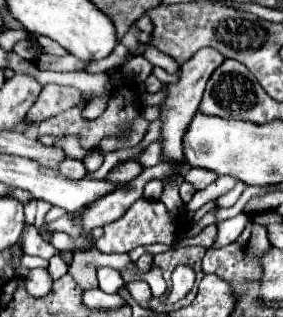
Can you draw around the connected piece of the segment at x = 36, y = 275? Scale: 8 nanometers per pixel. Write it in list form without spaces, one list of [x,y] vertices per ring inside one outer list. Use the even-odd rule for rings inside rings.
[[[31,269],[29,277],[25,279],[25,289],[33,297],[43,297],[51,289],[51,277],[47,277],[47,269]]]

